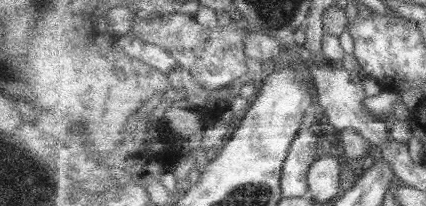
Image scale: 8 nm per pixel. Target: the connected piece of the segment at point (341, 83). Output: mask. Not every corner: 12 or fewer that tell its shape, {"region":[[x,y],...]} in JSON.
{"region":[[343,65],[310,69],[318,103],[338,131],[356,129],[379,147],[390,121],[368,109],[364,81]]}

